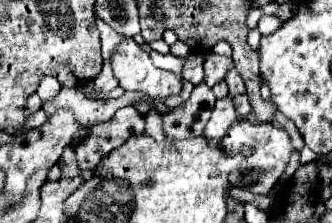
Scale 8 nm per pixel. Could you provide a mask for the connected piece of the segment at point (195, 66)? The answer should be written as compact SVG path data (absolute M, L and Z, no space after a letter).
M199 54L187 56L187 60L183 64L183 78L195 86L203 82L203 56L199 56Z

